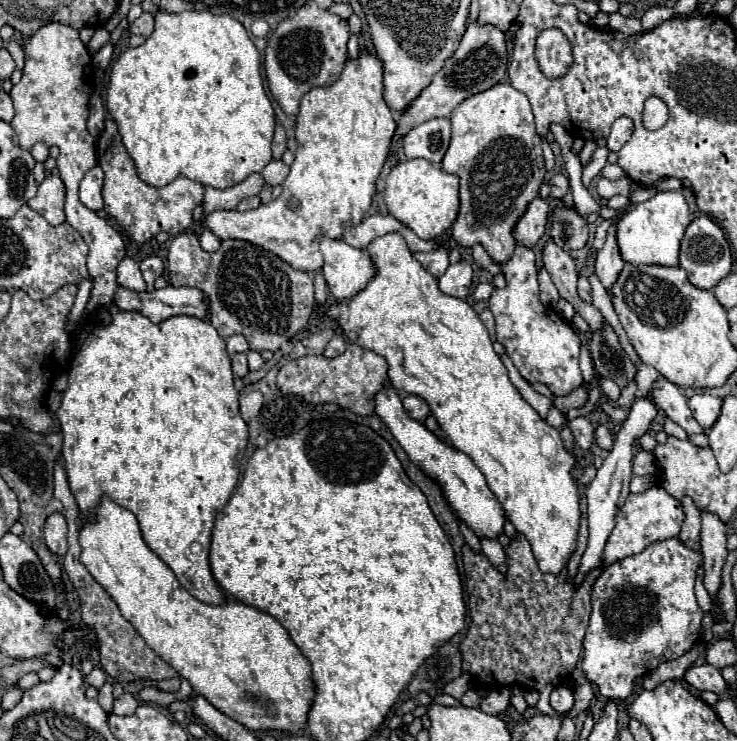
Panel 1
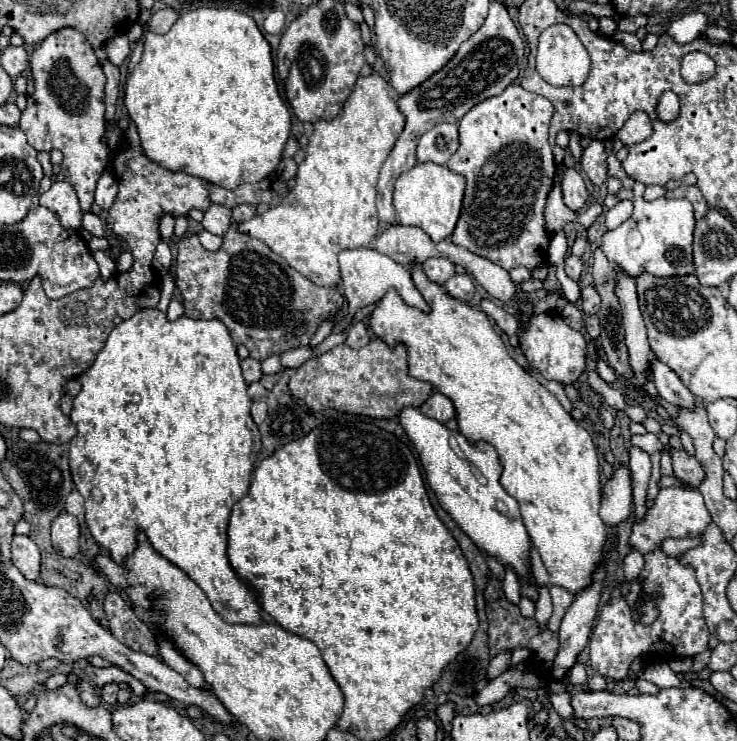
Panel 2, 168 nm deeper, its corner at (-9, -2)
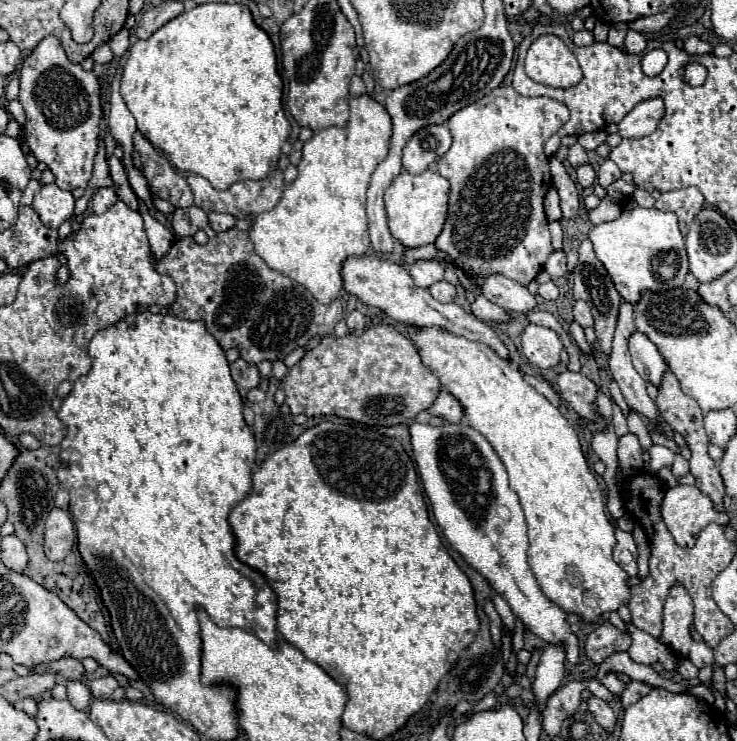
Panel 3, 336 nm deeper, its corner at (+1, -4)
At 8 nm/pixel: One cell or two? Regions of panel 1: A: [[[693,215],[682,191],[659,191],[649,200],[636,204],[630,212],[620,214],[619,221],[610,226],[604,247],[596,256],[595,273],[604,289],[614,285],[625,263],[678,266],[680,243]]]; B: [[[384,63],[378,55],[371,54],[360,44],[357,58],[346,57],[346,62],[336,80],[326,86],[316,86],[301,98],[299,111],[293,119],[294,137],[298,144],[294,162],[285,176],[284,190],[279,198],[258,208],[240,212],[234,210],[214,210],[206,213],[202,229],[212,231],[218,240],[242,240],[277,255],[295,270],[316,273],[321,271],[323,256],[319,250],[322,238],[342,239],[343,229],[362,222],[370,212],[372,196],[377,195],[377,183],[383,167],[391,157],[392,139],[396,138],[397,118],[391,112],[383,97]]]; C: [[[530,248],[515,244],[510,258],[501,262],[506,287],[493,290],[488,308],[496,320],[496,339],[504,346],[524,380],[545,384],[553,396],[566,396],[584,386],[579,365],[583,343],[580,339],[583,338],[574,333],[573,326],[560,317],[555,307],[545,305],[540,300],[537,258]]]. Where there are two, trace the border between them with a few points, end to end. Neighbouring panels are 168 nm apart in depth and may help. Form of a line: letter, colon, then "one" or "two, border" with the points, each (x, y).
A: two, border (617, 223), (615, 230), (616, 242), (620, 255), (625, 262)
B: one
C: one

